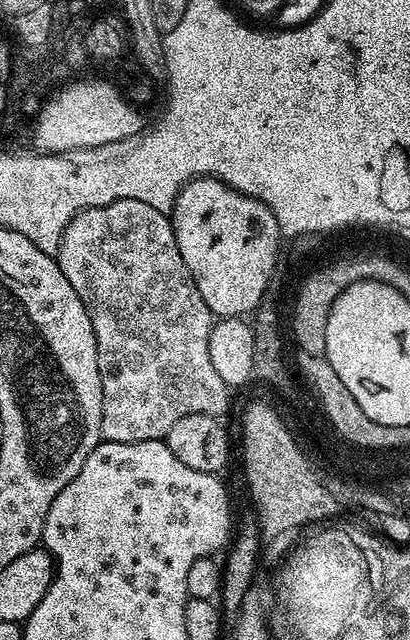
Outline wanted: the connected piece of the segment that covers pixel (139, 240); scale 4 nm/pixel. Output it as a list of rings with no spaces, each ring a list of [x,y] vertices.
[[[116,199],[104,207],[88,207],[78,212],[64,227],[64,235],[60,239],[60,247],[56,254],[60,271],[64,271],[64,279],[72,283],[72,291],[80,295],[80,303],[88,311],[88,319],[92,319],[92,331],[96,335],[96,351],[100,363],[100,387],[102,388],[102,418],[100,431],[102,441],[115,441],[116,443],[136,443],[137,441],[160,441],[165,438],[172,426],[184,415],[208,415],[221,418],[222,412],[230,405],[231,390],[216,375],[216,367],[212,367],[212,355],[208,351],[210,328],[215,318],[204,303],[188,267],[184,263],[184,255],[180,255],[180,247],[176,247],[176,235],[171,218],[167,214],[156,211],[148,203],[140,203],[140,199]]]

